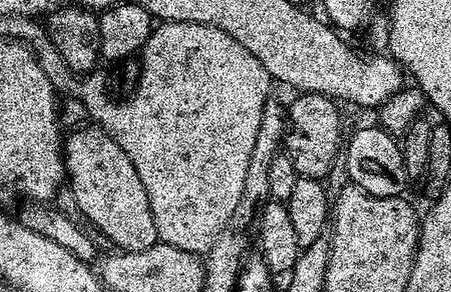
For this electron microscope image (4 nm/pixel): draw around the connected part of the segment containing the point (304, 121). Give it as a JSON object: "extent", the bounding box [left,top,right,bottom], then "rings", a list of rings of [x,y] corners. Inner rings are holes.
{"extent":[286,92,345,181],"rings":[[[312,92],[296,95],[294,98],[296,100],[289,104],[286,155],[293,158],[293,166],[302,179],[326,181],[345,152],[343,116],[338,108],[340,105],[332,97],[318,96]]]}

